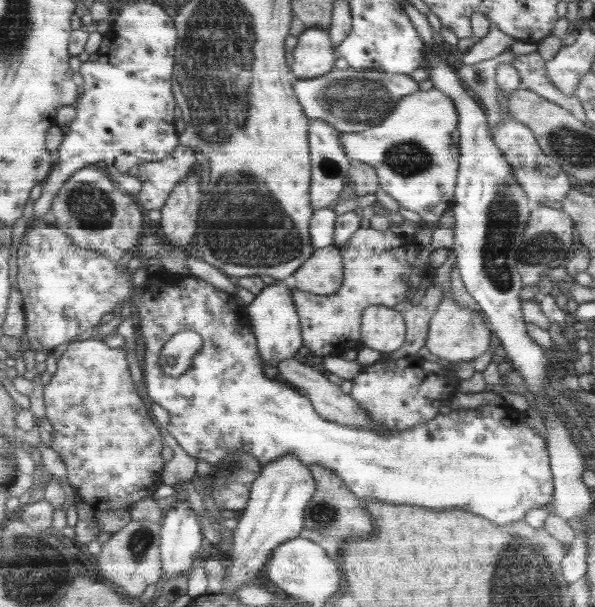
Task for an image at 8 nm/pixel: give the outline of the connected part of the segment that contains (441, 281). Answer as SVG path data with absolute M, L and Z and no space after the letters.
M450 257L441 267L437 267L437 271L433 277L434 285L441 285L444 290L444 297L439 303L438 309L433 313L429 323L429 332L425 341L425 346L430 353L447 359L450 362L461 362L475 360L480 357L490 347L489 328L484 316L480 311L462 307L456 303L451 296L452 291L452 267L453 259Z

